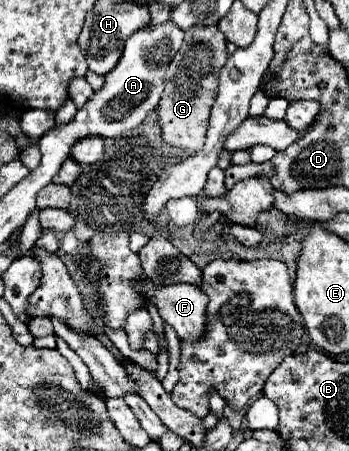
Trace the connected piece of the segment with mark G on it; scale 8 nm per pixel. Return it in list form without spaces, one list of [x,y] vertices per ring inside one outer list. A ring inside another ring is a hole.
[[[194,25],[186,31],[184,43],[180,51],[174,55],[168,71],[166,71],[166,89],[158,103],[158,121],[162,127],[164,139],[184,149],[184,155],[194,155],[204,145],[204,135],[208,129],[208,115],[212,111],[212,103],[216,101],[218,73],[228,59],[226,37],[218,27]]]

